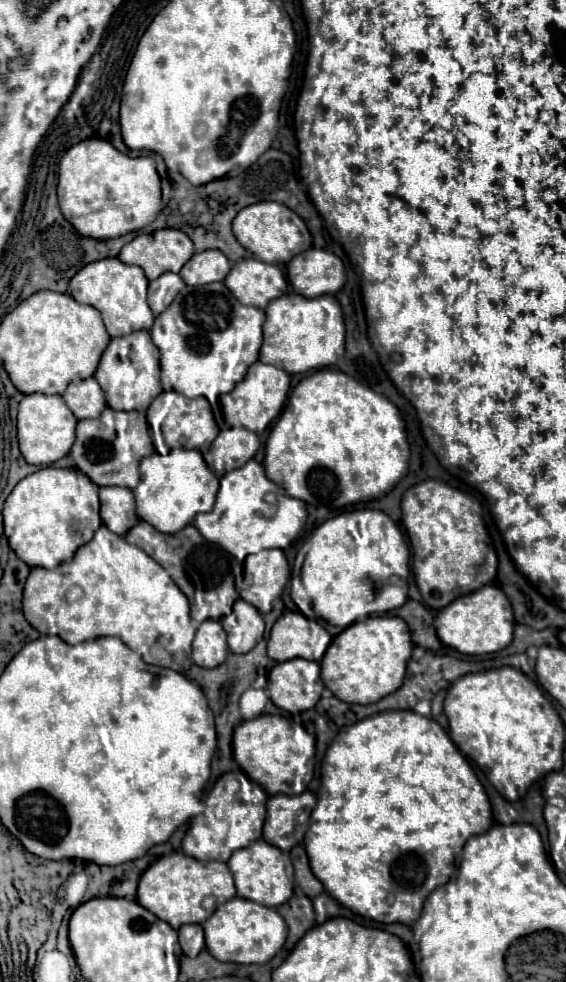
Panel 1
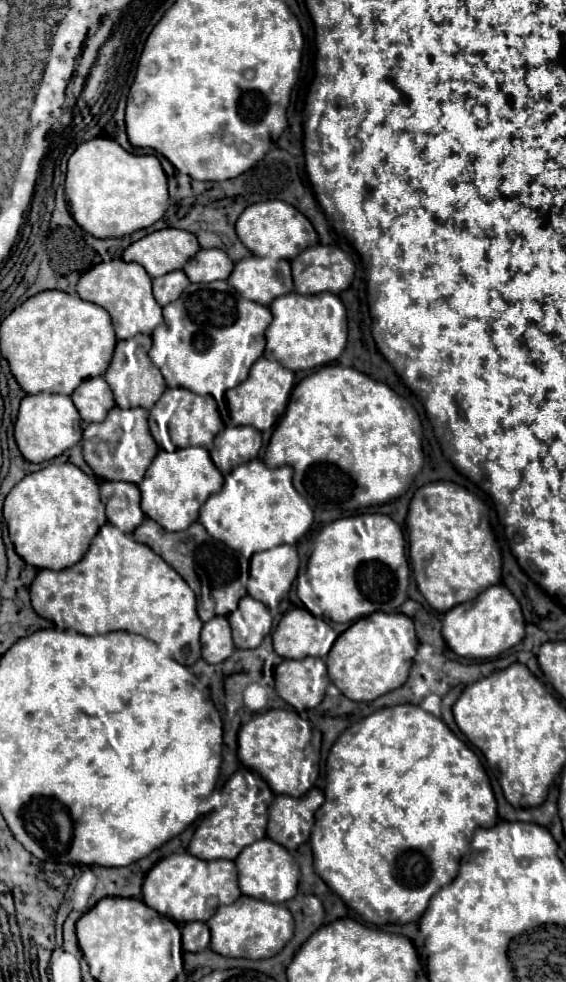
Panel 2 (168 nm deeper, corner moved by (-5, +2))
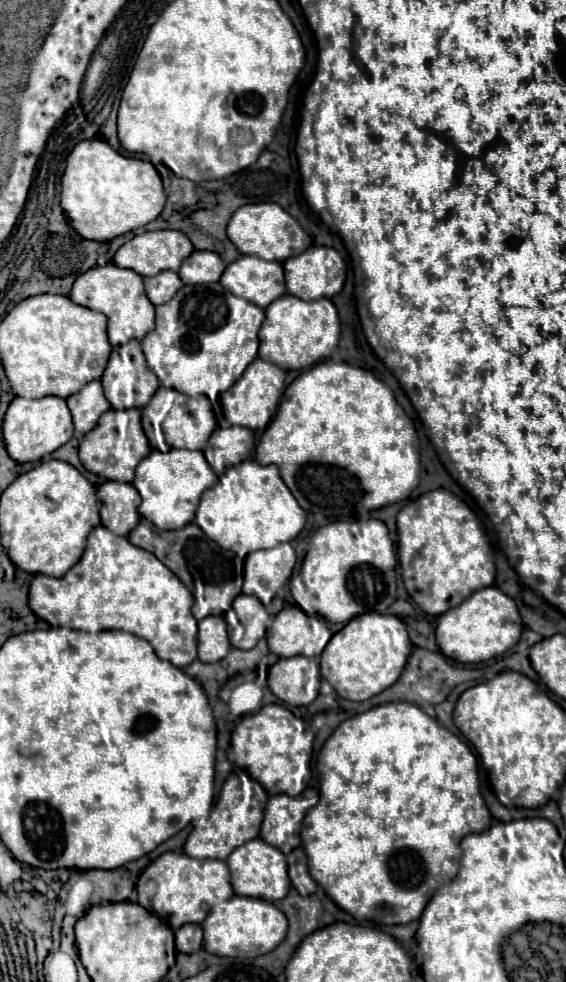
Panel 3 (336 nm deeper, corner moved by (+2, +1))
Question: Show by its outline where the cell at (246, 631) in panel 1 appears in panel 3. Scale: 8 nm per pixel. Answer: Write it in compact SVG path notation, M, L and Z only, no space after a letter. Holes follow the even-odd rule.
M240 594L225 615L231 645L241 650L249 650L265 637L273 617L254 596Z

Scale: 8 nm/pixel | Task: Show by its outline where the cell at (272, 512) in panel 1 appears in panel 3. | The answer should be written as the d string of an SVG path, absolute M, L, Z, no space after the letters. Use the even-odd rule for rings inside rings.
M244 460L236 468L228 468L212 488L204 490L200 506L196 510L196 524L204 530L204 534L210 540L214 540L216 544L220 544L226 550L232 550L240 558L244 558L246 554L256 552L260 548L274 548L276 544L294 540L306 524L306 514L298 506L298 502L292 496L292 492L288 490L288 486L282 482L276 466L272 466L272 464L262 466L255 460Z

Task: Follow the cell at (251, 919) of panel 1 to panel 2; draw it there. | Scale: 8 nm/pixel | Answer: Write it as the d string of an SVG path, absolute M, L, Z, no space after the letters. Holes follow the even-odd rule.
M241 895L231 905L219 905L207 925L211 929L211 949L225 957L267 959L277 955L293 937L293 915L285 905L259 901L247 895Z

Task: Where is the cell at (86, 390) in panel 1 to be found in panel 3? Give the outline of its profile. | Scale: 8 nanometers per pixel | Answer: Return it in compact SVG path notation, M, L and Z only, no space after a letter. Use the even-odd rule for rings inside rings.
M98 380L88 382L80 392L72 394L66 400L66 404L70 408L70 414L72 414L72 420L74 420L74 428L80 434L90 432L98 424L98 418L106 410L112 408L108 404L108 400L106 400L106 396L102 392L102 384Z

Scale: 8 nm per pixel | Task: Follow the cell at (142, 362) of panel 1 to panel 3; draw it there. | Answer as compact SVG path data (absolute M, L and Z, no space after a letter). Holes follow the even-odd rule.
M130 340L128 344L116 346L112 350L112 356L108 360L108 366L106 366L104 376L100 378L100 382L104 386L104 394L106 394L106 398L108 398L108 402L112 404L114 410L144 408L150 402L152 394L160 386L158 376L146 366L146 358L144 358L144 352L142 352L138 340Z

